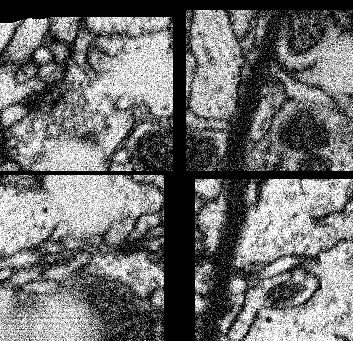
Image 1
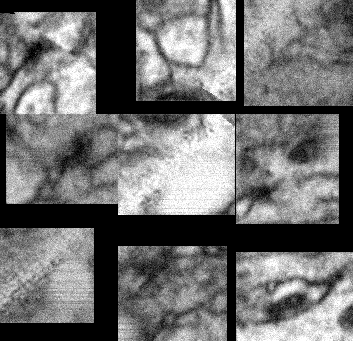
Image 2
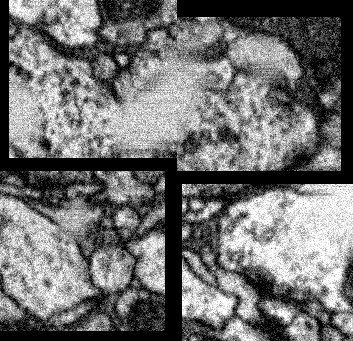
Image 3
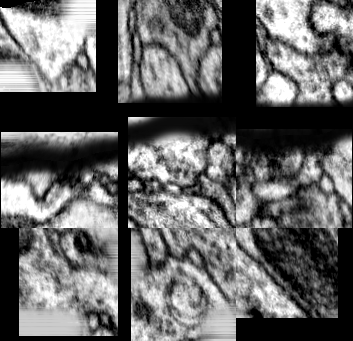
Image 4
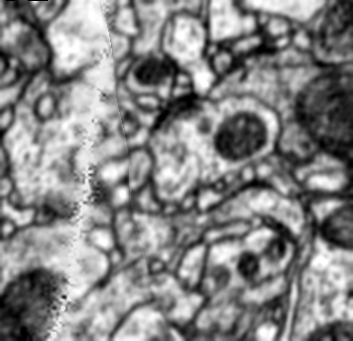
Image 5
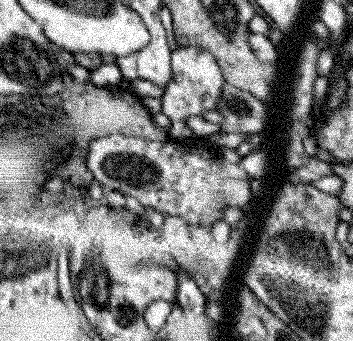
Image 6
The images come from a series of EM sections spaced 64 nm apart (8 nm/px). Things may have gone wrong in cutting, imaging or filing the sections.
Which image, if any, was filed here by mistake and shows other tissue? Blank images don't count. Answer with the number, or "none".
3

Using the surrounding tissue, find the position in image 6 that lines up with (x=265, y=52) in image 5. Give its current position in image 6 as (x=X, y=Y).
(x=107, y=94)

